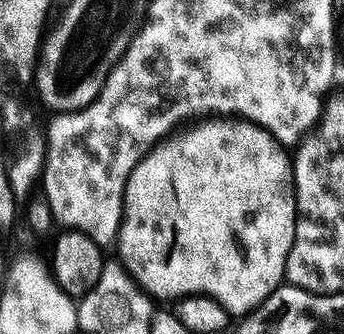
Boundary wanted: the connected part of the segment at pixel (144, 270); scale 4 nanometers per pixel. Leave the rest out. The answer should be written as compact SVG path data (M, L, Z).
M206 117L203 119L206 119L203 123L198 123L195 127L188 128L187 131L179 130L163 139L161 143L156 143L154 148L139 159L132 169L122 198L122 223L118 226L116 240L119 255L117 258L125 267L126 272L134 278L134 282L155 300L177 301L188 295L206 295L226 308L231 316L245 317L279 287L286 273L288 253L292 249L294 240L294 223L298 220L298 206L294 200L294 168L287 148L277 143L258 124L241 117Z

